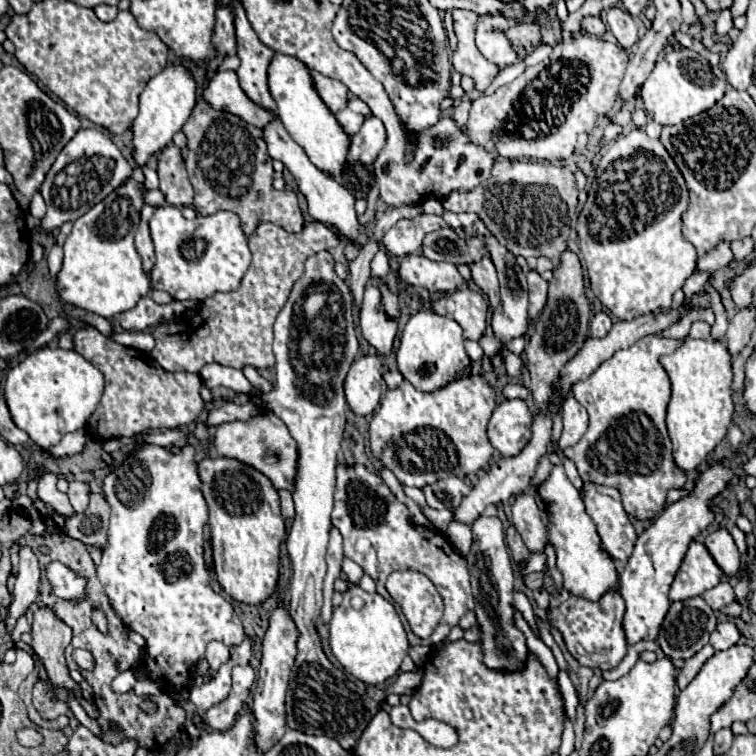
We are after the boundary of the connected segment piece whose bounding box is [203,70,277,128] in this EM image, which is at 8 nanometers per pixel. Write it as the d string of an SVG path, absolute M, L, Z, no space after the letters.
M233 70L217 72L213 76L213 80L209 82L209 86L203 90L203 98L213 108L231 112L259 128L267 126L267 122L271 122L271 118L277 118L275 114L271 114L269 110L263 110L263 106L255 106L255 102L251 102L251 98L247 98L247 94L241 90L239 78Z

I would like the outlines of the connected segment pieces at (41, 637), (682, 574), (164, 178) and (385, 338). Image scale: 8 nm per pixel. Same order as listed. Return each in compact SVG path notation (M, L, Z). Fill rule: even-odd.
M41 606L41 608L37 608L37 612L33 616L31 634L33 634L31 648L43 660L43 666L47 670L51 684L73 690L87 714L93 719L98 718L99 710L97 706L82 697L80 687L71 680L67 662L65 662L65 648L71 642L73 630L63 620L59 620L57 614L49 606Z
M693 540L687 556L675 576L675 582L671 584L669 600L689 600L695 596L701 596L705 590L717 586L723 578L723 570L719 570L719 564L711 558L709 550Z
M167 144L161 150L161 156L157 158L157 174L161 182L161 192L165 194L167 204L191 206L193 186L187 178L181 152L175 148L175 144Z
M373 282L365 286L365 298L363 298L363 310L361 310L361 332L363 338L383 356L387 356L393 348L393 340L397 334L397 322L387 318L379 310L381 294Z

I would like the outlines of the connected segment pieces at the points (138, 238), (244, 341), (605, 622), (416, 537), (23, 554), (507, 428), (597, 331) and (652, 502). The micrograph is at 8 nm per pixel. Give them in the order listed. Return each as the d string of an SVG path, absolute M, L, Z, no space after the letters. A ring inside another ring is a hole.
M143 206L141 210L141 222L139 222L139 228L137 228L137 234L135 234L135 246L137 246L137 252L141 254L143 258L143 268L145 272L149 272L155 264L155 248L153 248L153 240L151 240L151 234L149 234L149 218L153 214L153 206Z
M271 222L257 224L255 232L249 236L253 260L241 280L239 290L227 294L217 292L209 296L203 304L205 312L201 312L201 326L193 326L191 322L183 324L183 320L155 326L155 348L151 350L151 356L167 372L201 372L203 366L213 362L237 370L245 366L253 366L257 370L273 368L273 324L291 294L291 286L295 286L295 282L303 276L305 260L311 254L319 250L331 250L341 242L341 238L321 222L307 224L301 236L291 234Z
M609 592L599 602L589 602L571 596L561 606L549 610L551 624L561 630L567 650L579 660L579 664L599 670L615 668L629 652L629 644L623 634L623 614L625 614L625 602L619 592Z
M337 464L335 508L331 522L343 536L343 550L347 558L357 562L369 576L371 576L371 564L375 564L377 592L394 605L411 646L429 646L441 642L451 632L451 628L457 626L459 620L473 610L475 600L469 586L467 560L459 556L445 540L445 536L441 536L437 530L429 528L419 532L411 522L407 506L397 500L397 496L379 478L379 474L369 472L363 464ZM395 570L417 570L427 574L445 602L445 614L429 640L422 640L413 634L401 607L392 600L385 588L385 581Z
M21 546L19 552L19 576L15 582L15 594L13 594L13 602L9 606L9 614L7 614L7 630L11 632L15 626L15 620L27 610L29 604L33 604L37 600L39 594L39 578L41 578L41 570L39 570L39 560L35 556L35 552L29 546Z
M503 400L489 420L489 440L501 456L515 456L531 440L533 412L525 400Z
M597 312L595 316L593 316L593 320L591 320L591 326L589 326L589 334L591 334L591 338L603 338L609 330L611 330L611 318L609 318L609 314L605 314L605 312Z
M645 336L637 340L633 346L625 350L617 350L587 380L575 382L575 386L571 386L571 392L577 398L577 402L587 408L591 424L583 434L583 438L577 444L563 450L563 454L575 462L583 482L617 488L621 492L625 512L629 516L635 516L637 520L657 518L659 512L665 508L667 490L681 488L685 486L687 480L685 472L681 472L673 464L673 456L671 456L671 440L665 428L665 410L671 398L671 386L669 386L669 376L663 376L663 366L659 364L659 356L675 352L681 344L683 340Z

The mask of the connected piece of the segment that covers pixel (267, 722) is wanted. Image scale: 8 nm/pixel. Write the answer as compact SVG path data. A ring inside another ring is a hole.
M277 606L269 616L269 628L263 638L263 658L259 668L259 682L257 692L253 698L253 716L255 716L255 744L261 752L267 752L283 734L285 734L285 694L287 694L287 680L291 666L297 656L297 638L299 630L289 614L289 608Z

